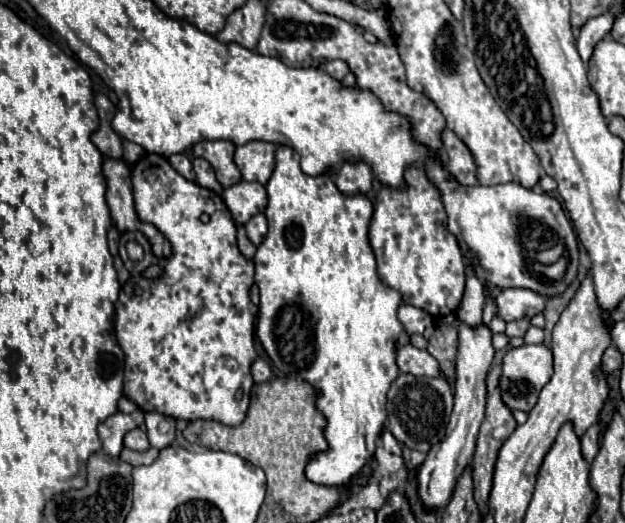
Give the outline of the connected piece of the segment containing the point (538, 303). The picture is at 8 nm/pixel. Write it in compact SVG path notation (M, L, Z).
M509 288L503 290L497 298L497 310L499 316L505 322L511 320L519 320L519 318L533 318L535 314L541 314L545 310L547 298L541 294L535 294L533 290L525 290L525 288Z

